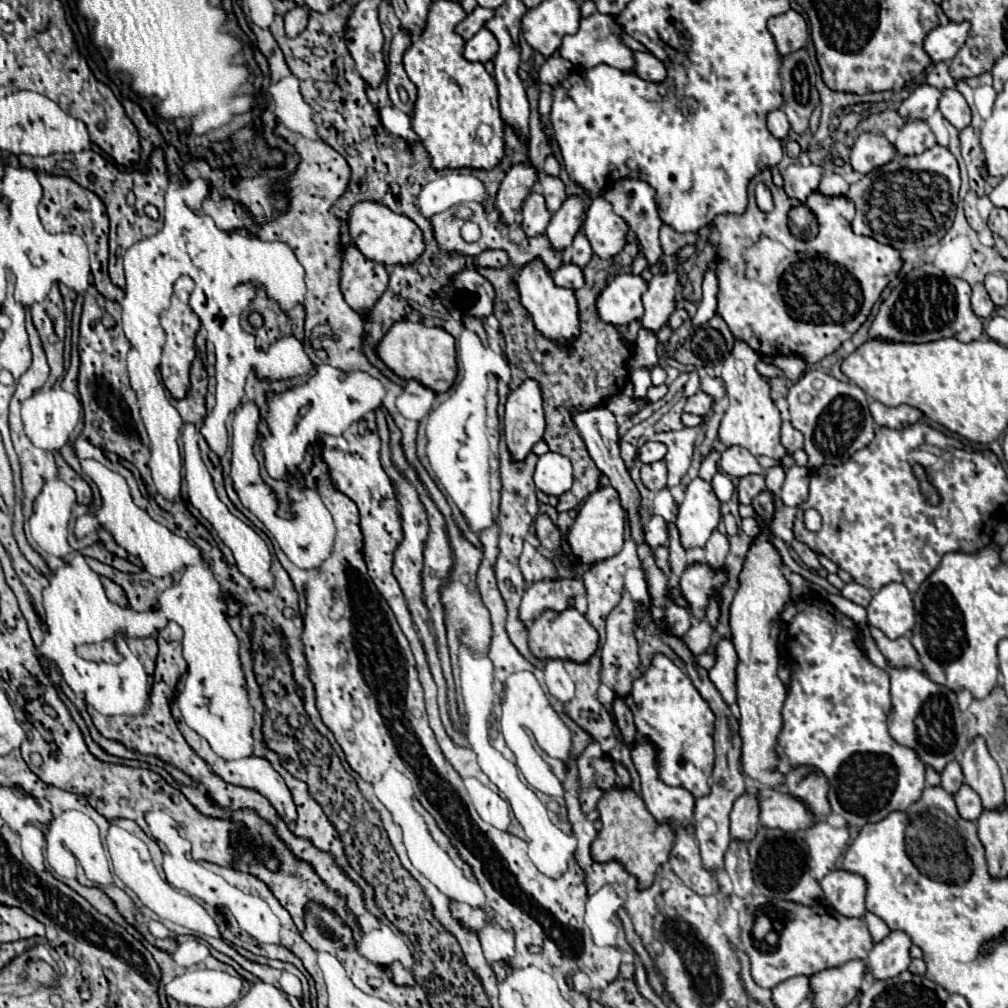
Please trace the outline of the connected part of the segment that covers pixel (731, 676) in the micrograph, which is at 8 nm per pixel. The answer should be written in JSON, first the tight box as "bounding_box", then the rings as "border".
{"bounding_box":[708,637,738,705],"border":[[[722,637],[714,649],[716,663],[708,671],[710,681],[716,685],[720,691],[722,699],[726,705],[736,703],[736,665],[738,665],[738,655],[734,649],[734,643],[730,637]]]}

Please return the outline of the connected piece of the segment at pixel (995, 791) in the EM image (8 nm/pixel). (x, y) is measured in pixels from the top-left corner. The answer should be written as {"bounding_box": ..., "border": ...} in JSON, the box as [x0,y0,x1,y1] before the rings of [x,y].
{"bounding_box":[962,737,1006,809],"border":[[[976,737],[966,747],[962,773],[964,773],[964,783],[970,785],[980,795],[984,809],[1006,809],[1000,771],[996,761],[990,757],[982,737]]]}

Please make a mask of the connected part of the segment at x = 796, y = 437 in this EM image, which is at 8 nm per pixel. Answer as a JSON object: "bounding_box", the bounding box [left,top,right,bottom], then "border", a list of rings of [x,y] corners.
{"bounding_box":[780,421,802,455],"border":[[[784,421],[784,423],[782,423],[780,441],[782,441],[782,445],[786,447],[788,455],[794,455],[796,449],[802,449],[802,433],[796,431],[796,429],[790,425],[790,421]]]}

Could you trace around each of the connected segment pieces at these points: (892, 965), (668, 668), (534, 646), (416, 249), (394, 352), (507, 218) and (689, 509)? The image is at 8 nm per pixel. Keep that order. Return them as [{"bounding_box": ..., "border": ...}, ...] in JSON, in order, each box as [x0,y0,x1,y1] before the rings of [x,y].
[{"bounding_box":[868,931,910,981],"border":[[[892,931],[886,939],[876,943],[868,955],[868,969],[874,979],[884,981],[906,971],[910,965],[910,945],[910,937],[902,931]]]},{"bounding_box":[632,655,714,799],"border":[[[654,655],[650,669],[632,683],[632,715],[634,715],[634,725],[638,729],[640,737],[646,737],[654,749],[658,749],[658,775],[666,785],[672,787],[684,787],[690,791],[696,799],[706,797],[710,793],[710,773],[714,769],[714,713],[708,707],[708,703],[702,699],[698,689],[692,685],[690,677],[678,669],[668,657],[664,655]]]},{"bounding_box":[528,609,598,663],"border":[[[566,609],[562,613],[546,611],[540,619],[536,619],[528,627],[528,645],[530,645],[530,651],[542,661],[562,659],[562,661],[574,661],[574,663],[588,663],[598,649],[598,633],[586,621],[586,617],[580,615],[576,609]]]},{"bounding_box":[348,201,424,267],"border":[[[362,201],[352,207],[350,217],[348,217],[348,231],[350,231],[354,245],[368,259],[382,263],[386,267],[392,267],[396,263],[402,263],[402,265],[414,263],[424,251],[420,227],[414,221],[410,221],[408,217],[392,213],[388,207],[378,205],[376,201]]]},{"bounding_box":[378,321,456,393],"border":[[[398,321],[386,337],[378,343],[378,357],[384,361],[388,369],[392,369],[402,379],[416,379],[434,393],[448,391],[456,379],[456,351],[454,351],[454,337],[448,335],[440,327],[426,327],[424,323],[412,321]]]},{"bounding_box":[494,163,538,223],"border":[[[530,163],[514,165],[500,183],[500,189],[494,197],[494,209],[498,209],[504,223],[514,223],[518,217],[524,199],[530,195],[534,183],[538,181],[536,169]]]},{"bounding_box":[676,477,720,549],"border":[[[696,477],[686,487],[686,497],[680,503],[676,527],[684,549],[706,547],[712,531],[720,521],[720,501],[708,481]]]}]

